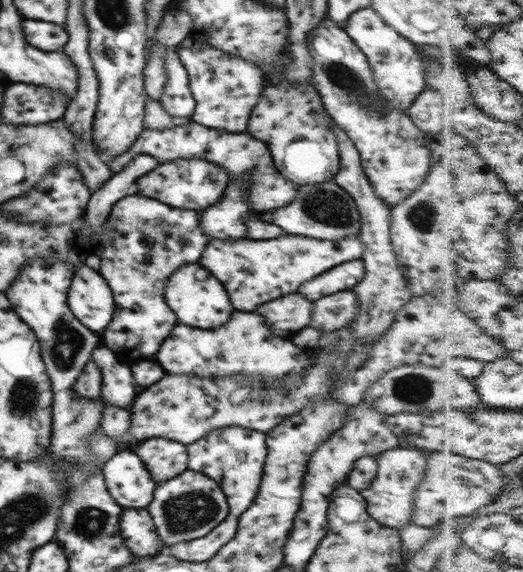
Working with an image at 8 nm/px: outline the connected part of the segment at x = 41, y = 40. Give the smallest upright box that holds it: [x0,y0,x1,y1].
[22,18,68,52]

